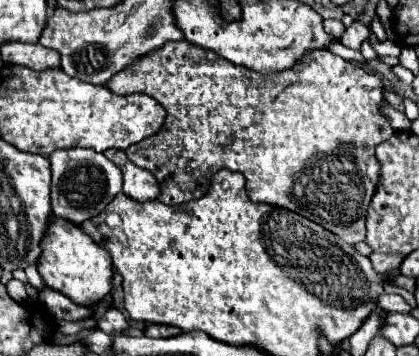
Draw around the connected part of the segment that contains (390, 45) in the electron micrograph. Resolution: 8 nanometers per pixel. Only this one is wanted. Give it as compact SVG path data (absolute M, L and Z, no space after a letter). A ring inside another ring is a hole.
M373 31L369 33L369 43L371 43L371 47L375 49L377 55L393 55L393 57L397 57L397 55L401 53L401 47L399 47L397 43L393 43L393 41L389 41L389 39L379 41Z

